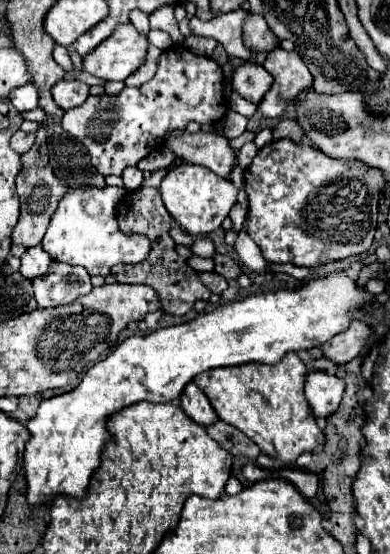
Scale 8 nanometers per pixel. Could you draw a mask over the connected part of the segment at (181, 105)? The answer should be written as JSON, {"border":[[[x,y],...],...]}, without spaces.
{"border":[[[172,45],[168,47],[158,61],[158,71],[156,75],[144,83],[142,87],[124,87],[120,95],[110,97],[110,95],[100,95],[94,97],[90,95],[80,107],[68,109],[62,119],[62,127],[76,139],[80,139],[90,157],[92,165],[102,173],[102,175],[122,175],[122,171],[130,165],[136,165],[140,159],[144,159],[148,153],[152,153],[156,147],[162,145],[164,137],[172,129],[184,129],[186,123],[196,121],[200,125],[206,123],[218,123],[226,115],[226,101],[222,95],[222,67],[212,59],[212,57],[200,57],[186,47]]]}

